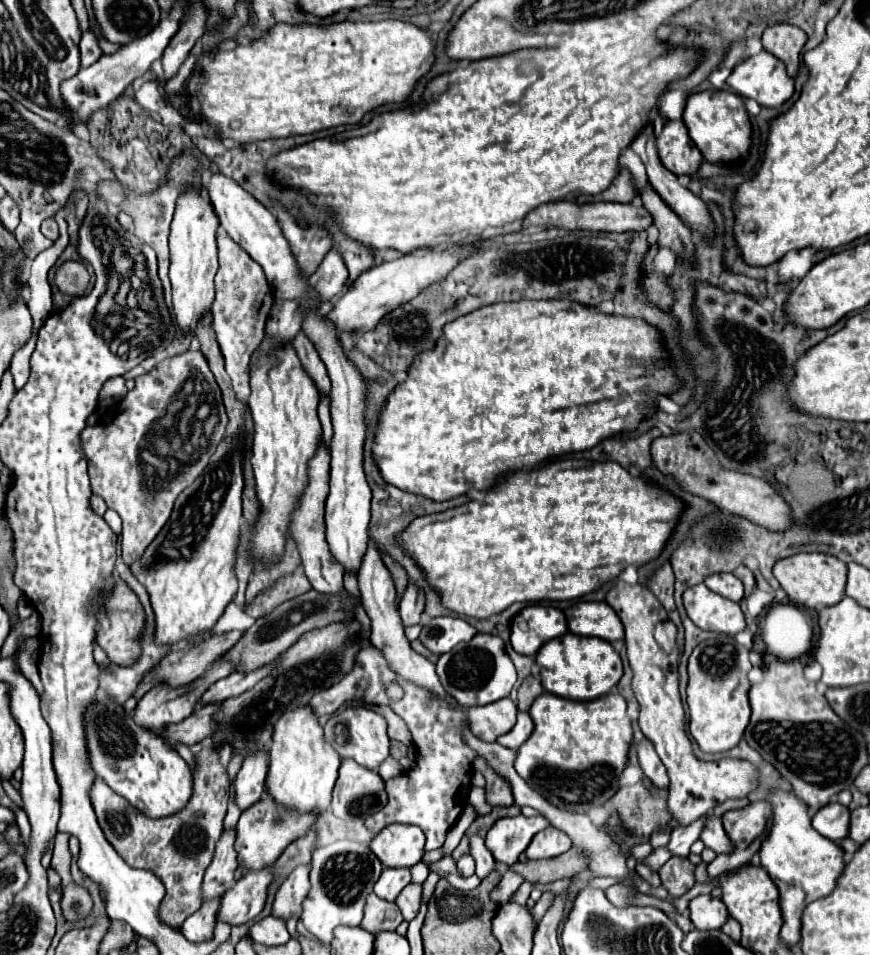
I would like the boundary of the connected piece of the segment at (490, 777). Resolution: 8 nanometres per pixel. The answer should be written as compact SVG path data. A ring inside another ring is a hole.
M476 759L474 765L476 765L476 771L480 771L486 779L486 801L488 801L488 805L510 807L514 803L514 799L512 799L512 791L508 787L508 783L504 779L500 781L500 777L496 777L496 773L492 773L492 769L488 769L486 761Z

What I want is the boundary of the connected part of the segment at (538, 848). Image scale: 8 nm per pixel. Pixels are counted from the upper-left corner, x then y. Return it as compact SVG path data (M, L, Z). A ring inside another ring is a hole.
M548 827L546 831L540 831L538 835L534 835L530 847L526 849L526 855L528 855L528 859L558 857L558 855L566 853L570 847L572 847L572 841L564 831Z

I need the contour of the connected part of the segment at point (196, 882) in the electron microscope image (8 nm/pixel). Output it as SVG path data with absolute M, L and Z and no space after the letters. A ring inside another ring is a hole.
M204 747L196 757L194 793L188 805L176 815L164 819L148 819L126 803L126 799L116 795L102 779L96 779L92 785L90 799L106 839L112 839L112 847L126 863L138 863L140 869L150 869L164 881L166 897L162 899L162 921L174 925L174 929L180 929L182 923L200 909L200 885L222 835L222 821L230 797L228 789L230 781L226 769L218 759L218 751L210 747ZM116 827L120 827L120 833Z

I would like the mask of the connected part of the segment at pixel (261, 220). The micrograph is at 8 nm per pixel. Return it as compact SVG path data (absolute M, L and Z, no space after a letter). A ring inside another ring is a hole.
M212 173L212 177L206 183L206 191L210 195L212 207L220 219L220 227L254 259L260 263L260 267L266 273L266 279L280 299L302 299L306 297L306 283L308 279L300 277L298 265L290 253L288 241L282 235L282 229L278 227L276 217L258 203L248 191L244 191L234 179L226 177L224 173Z

